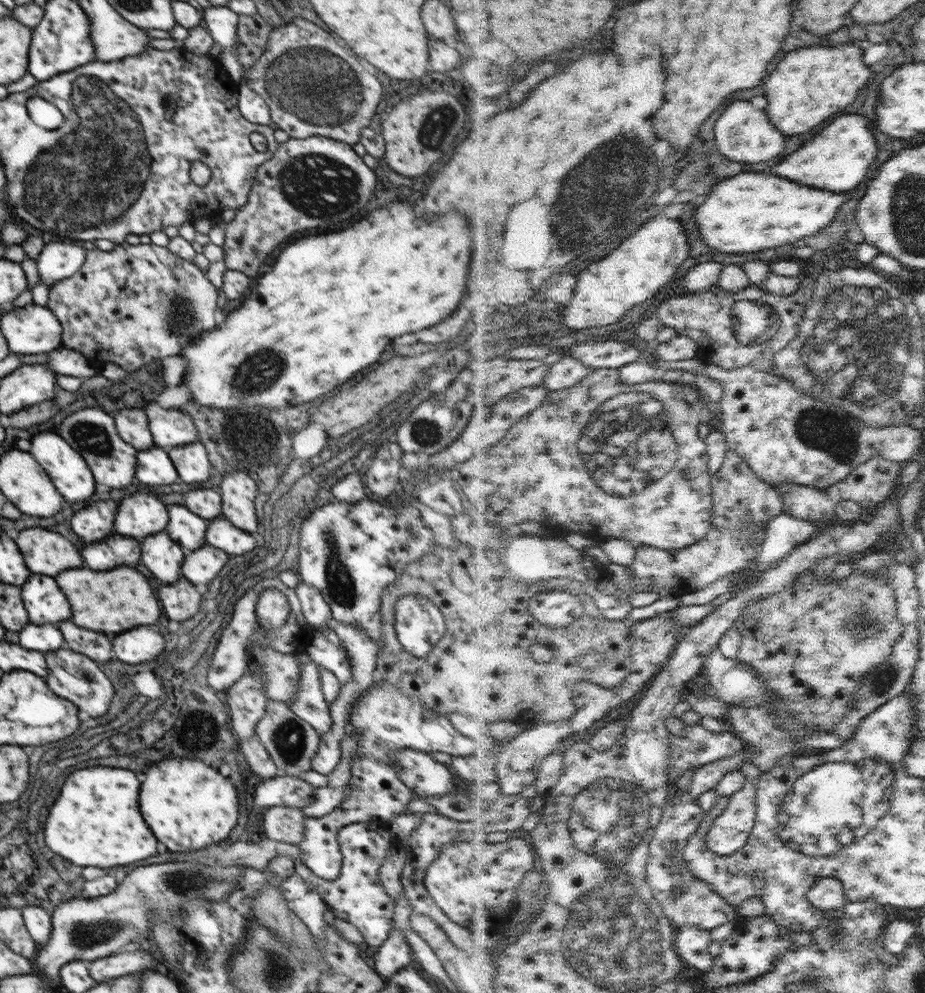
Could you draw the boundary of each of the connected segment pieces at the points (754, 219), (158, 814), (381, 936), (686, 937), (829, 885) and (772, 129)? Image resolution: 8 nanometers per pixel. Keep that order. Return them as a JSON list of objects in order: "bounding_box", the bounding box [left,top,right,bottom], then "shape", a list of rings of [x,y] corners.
[{"bounding_box":[698,174,850,252],"shape":[[[740,174],[720,182],[712,198],[700,208],[698,220],[704,240],[722,252],[760,252],[766,248],[794,244],[800,238],[820,234],[828,228],[850,194],[812,188],[776,174]]]},{"bounding_box":[140,758,240,852],"shape":[[[188,758],[166,760],[166,762],[160,762],[158,766],[148,768],[146,780],[142,782],[142,790],[140,790],[140,810],[152,834],[172,852],[206,850],[210,844],[228,838],[234,826],[238,824],[238,814],[240,814],[238,792],[234,784],[222,774],[218,774],[216,770],[212,770],[210,766],[206,766],[204,762],[188,760]]]},{"bounding_box":[295,821,395,947],"shape":[[[366,821],[343,826],[337,834],[342,864],[339,875],[334,880],[324,880],[316,876],[302,860],[295,860],[295,872],[315,890],[327,908],[334,911],[334,917],[347,921],[359,928],[363,934],[363,947],[379,947],[388,938],[393,925],[395,900],[384,890],[380,871],[383,870],[384,859],[389,851],[390,840],[394,836],[379,821]]]},{"bounding_box":[677,926,716,972],"shape":[[[687,926],[679,930],[677,949],[685,964],[702,968],[708,972],[714,965],[716,957],[710,954],[713,931],[700,927]]]},{"bounding_box":[809,877,850,912],"shape":[[[834,877],[819,878],[809,892],[809,897],[818,909],[826,912],[830,910],[838,912],[846,908],[850,902],[844,883]]]},{"bounding_box":[718,102,788,164],"shape":[[[736,102],[732,104],[726,114],[718,120],[718,146],[720,150],[730,158],[730,160],[736,160],[736,162],[752,162],[752,164],[758,164],[758,162],[768,162],[776,156],[780,156],[786,148],[788,148],[788,138],[786,134],[774,126],[770,122],[770,116],[766,110],[758,110],[752,102]]]}]

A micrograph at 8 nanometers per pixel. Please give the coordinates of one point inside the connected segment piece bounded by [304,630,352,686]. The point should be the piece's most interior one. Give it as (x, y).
(326, 650)

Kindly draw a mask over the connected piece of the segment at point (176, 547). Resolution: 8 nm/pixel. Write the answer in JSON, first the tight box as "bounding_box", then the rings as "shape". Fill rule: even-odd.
{"bounding_box":[142,531,186,584],"shape":[[[165,531],[147,536],[142,542],[142,564],[162,582],[174,584],[182,576],[186,551]]]}

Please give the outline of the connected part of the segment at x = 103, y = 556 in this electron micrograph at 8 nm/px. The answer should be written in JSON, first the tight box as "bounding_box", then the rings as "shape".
{"bounding_box":[80,534,140,570],"shape":[[[112,534],[106,542],[94,542],[80,548],[82,558],[86,558],[86,566],[92,570],[112,570],[116,566],[134,566],[140,560],[140,542]]]}

